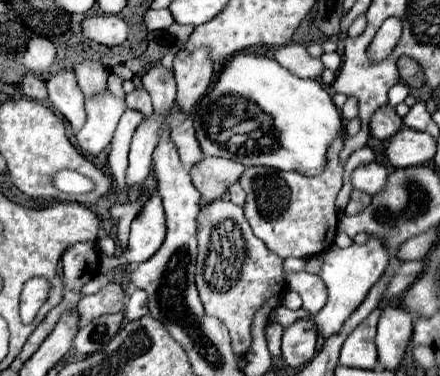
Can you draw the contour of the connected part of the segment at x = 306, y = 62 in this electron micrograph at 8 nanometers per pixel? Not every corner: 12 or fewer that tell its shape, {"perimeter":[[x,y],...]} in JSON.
{"perimeter":[[299,43],[277,47],[273,59],[297,77],[319,79],[321,59]]}

